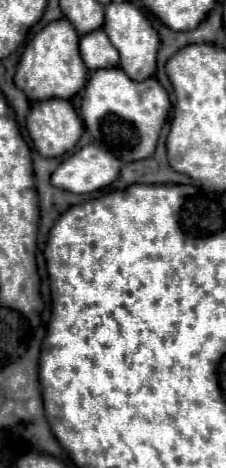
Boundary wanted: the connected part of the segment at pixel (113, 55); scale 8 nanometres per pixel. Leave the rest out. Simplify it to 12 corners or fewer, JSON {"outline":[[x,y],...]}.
{"outline":[[95,29],[81,37],[89,71],[115,67],[119,51],[107,33]]}

